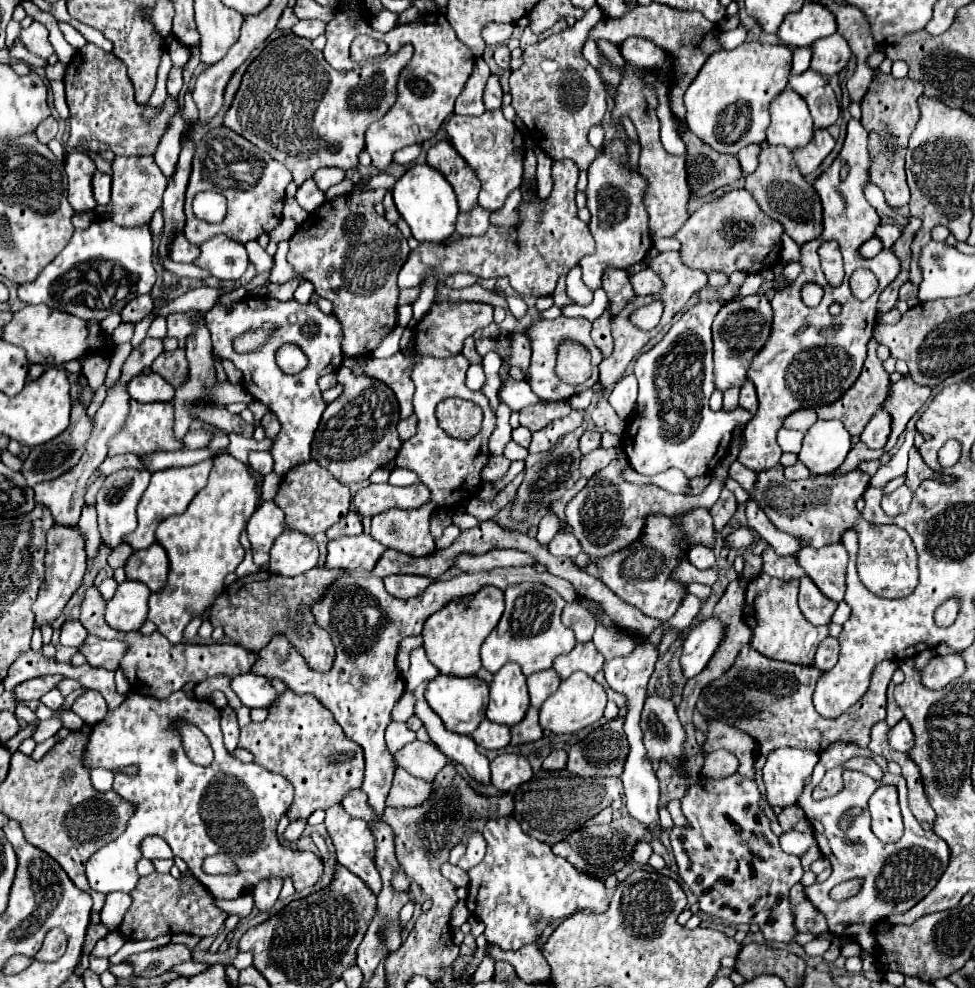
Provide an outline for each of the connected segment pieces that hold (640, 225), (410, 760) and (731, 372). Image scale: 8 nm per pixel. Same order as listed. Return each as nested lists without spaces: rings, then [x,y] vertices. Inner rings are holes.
[[[614,140],[608,148],[602,150],[602,154],[588,168],[586,198],[588,198],[588,210],[592,214],[588,228],[596,240],[596,254],[584,257],[579,265],[582,279],[592,291],[601,287],[606,268],[626,268],[628,264],[642,262],[644,256],[648,254],[650,230],[648,230],[648,212],[644,210],[642,204],[642,192],[644,192],[644,180],[636,172],[630,172],[624,166],[622,144],[618,144],[616,150],[616,140]]]
[[[420,740],[404,746],[396,754],[396,760],[406,772],[428,782],[432,782],[434,776],[448,764],[448,758],[442,756],[442,752],[438,752],[434,744],[426,744]]]
[[[764,294],[736,296],[728,304],[720,308],[712,324],[712,340],[714,340],[714,386],[720,392],[728,388],[742,386],[748,378],[750,360],[762,350],[766,340],[770,340],[770,324],[772,324],[772,306]]]

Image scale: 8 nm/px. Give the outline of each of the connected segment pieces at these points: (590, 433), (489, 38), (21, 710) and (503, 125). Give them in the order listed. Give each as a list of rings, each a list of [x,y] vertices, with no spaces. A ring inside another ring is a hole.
[[[586,430],[586,432],[580,436],[578,444],[580,444],[580,450],[582,450],[584,454],[596,450],[596,448],[600,446],[600,432],[598,432],[598,430]]]
[[[490,24],[482,30],[482,38],[488,46],[498,46],[498,44],[508,42],[512,32],[514,32],[512,24]]]
[[[15,700],[15,715],[19,719],[23,719],[28,724],[38,724],[40,723],[39,718],[36,716],[35,712],[32,711],[30,708],[25,706],[22,702],[18,702]]]
[[[488,110],[482,116],[460,116],[454,114],[446,126],[448,138],[458,150],[458,154],[468,162],[468,166],[476,172],[482,182],[478,204],[496,212],[504,206],[506,196],[522,184],[522,158],[524,158],[524,142],[518,128],[508,122],[502,110]]]

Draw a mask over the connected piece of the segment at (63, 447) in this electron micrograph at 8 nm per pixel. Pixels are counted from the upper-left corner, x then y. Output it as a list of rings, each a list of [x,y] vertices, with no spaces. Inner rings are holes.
[[[82,402],[74,404],[68,430],[62,432],[58,438],[50,440],[48,444],[42,444],[42,446],[36,446],[36,448],[30,450],[30,456],[26,458],[24,468],[22,468],[22,474],[28,480],[28,484],[34,486],[34,484],[40,484],[40,482],[48,482],[48,480],[54,480],[54,478],[62,476],[64,472],[68,472],[78,462],[78,458],[82,456],[84,444],[86,444],[86,440],[90,436],[90,430],[92,430],[92,420],[86,416],[84,404]]]

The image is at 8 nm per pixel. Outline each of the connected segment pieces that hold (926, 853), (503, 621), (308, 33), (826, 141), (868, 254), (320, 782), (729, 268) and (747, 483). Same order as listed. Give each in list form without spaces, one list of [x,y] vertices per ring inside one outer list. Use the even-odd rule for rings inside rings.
[[[832,744],[828,750],[824,750],[820,754],[820,760],[814,768],[812,774],[812,782],[806,784],[798,806],[802,806],[802,810],[806,812],[806,818],[812,824],[816,842],[820,846],[820,852],[830,860],[832,864],[832,876],[826,882],[820,884],[812,884],[808,888],[804,888],[806,898],[812,902],[812,906],[816,910],[820,910],[826,920],[828,920],[828,930],[832,936],[852,936],[870,956],[878,956],[878,942],[874,940],[874,928],[880,920],[892,916],[892,914],[904,914],[906,910],[910,910],[912,906],[916,906],[940,880],[942,872],[948,866],[948,846],[946,842],[942,842],[942,838],[938,838],[932,830],[922,830],[920,822],[914,818],[914,814],[908,808],[908,800],[906,800],[906,780],[902,776],[894,776],[888,772],[888,760],[872,754],[868,748],[858,748],[854,744]],[[854,756],[868,756],[872,760],[876,760],[880,764],[880,768],[884,770],[884,778],[882,782],[874,782],[870,776],[856,772],[856,770],[848,770],[844,768],[842,778],[844,778],[844,790],[838,792],[832,798],[824,798],[824,800],[814,800],[812,798],[812,788],[818,786],[818,782],[822,780],[822,776],[832,770],[842,766],[846,760],[854,758]],[[882,784],[892,784],[898,788],[900,794],[900,808],[902,808],[902,816],[904,816],[904,836],[896,842],[896,844],[884,844],[880,840],[874,838],[872,830],[870,830],[870,814],[866,808],[868,798],[872,796],[872,792],[882,786]],[[850,808],[860,808],[860,816],[856,816],[850,824],[848,830],[840,830],[838,828],[838,820],[840,816],[850,810]],[[846,880],[862,880],[860,890],[846,898],[846,900],[830,900],[828,892]]]
[[[522,582],[506,588],[504,596],[506,596],[504,614],[498,622],[498,628],[490,632],[490,636],[484,640],[480,652],[482,666],[488,672],[498,672],[506,662],[516,662],[520,664],[522,672],[530,676],[532,672],[552,668],[556,656],[568,654],[576,646],[574,632],[566,628],[560,620],[566,600],[562,600],[558,592],[538,582]]]
[[[300,20],[300,22],[292,28],[292,32],[294,32],[296,36],[308,38],[308,40],[318,38],[320,34],[324,34],[324,30],[326,30],[326,24],[320,22],[320,20]]]
[[[818,128],[814,132],[814,140],[810,140],[806,148],[798,148],[798,152],[792,152],[792,156],[794,162],[798,162],[800,172],[810,174],[820,166],[820,162],[830,154],[832,148],[834,148],[834,138],[828,134],[828,130]]]
[[[872,236],[870,240],[866,240],[860,248],[858,248],[858,254],[862,258],[874,258],[878,252],[882,250],[882,240],[878,236]]]
[[[290,688],[278,694],[264,722],[250,722],[240,728],[238,746],[252,752],[258,766],[282,774],[294,786],[294,808],[288,810],[290,820],[308,818],[314,810],[326,810],[330,804],[338,804],[348,790],[362,784],[362,748],[342,732],[330,710],[310,694],[298,696]]]
[[[730,190],[720,198],[714,198],[712,202],[702,204],[680,228],[676,238],[680,240],[680,256],[682,262],[690,268],[702,270],[702,272],[724,272],[732,274],[734,270],[744,272],[762,272],[778,262],[780,246],[784,228],[770,216],[766,216],[756,200],[746,190]],[[736,224],[744,226],[738,228]]]
[[[732,462],[732,464],[730,464],[730,470],[728,470],[728,476],[730,476],[732,480],[740,482],[740,486],[750,494],[750,492],[754,490],[754,482],[756,482],[756,476],[758,476],[758,474],[754,474],[750,468],[742,466],[740,462]]]

